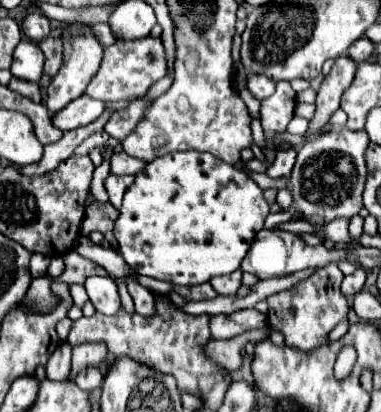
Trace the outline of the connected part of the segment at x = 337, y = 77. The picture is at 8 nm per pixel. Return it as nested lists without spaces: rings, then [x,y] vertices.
[[[340,56],[336,60],[330,74],[320,84],[320,90],[316,96],[316,112],[314,112],[314,118],[310,120],[306,136],[318,134],[320,128],[324,128],[330,122],[330,116],[340,108],[340,96],[354,80],[354,70],[356,70],[356,64],[352,64],[352,60],[348,60],[346,56]]]

